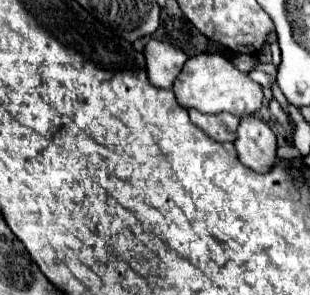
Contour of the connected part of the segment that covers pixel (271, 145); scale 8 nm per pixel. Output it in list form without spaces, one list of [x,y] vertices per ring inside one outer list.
[[[243,116],[237,128],[235,136],[235,148],[239,154],[239,160],[257,172],[269,170],[275,162],[275,134],[273,130],[255,116]]]

